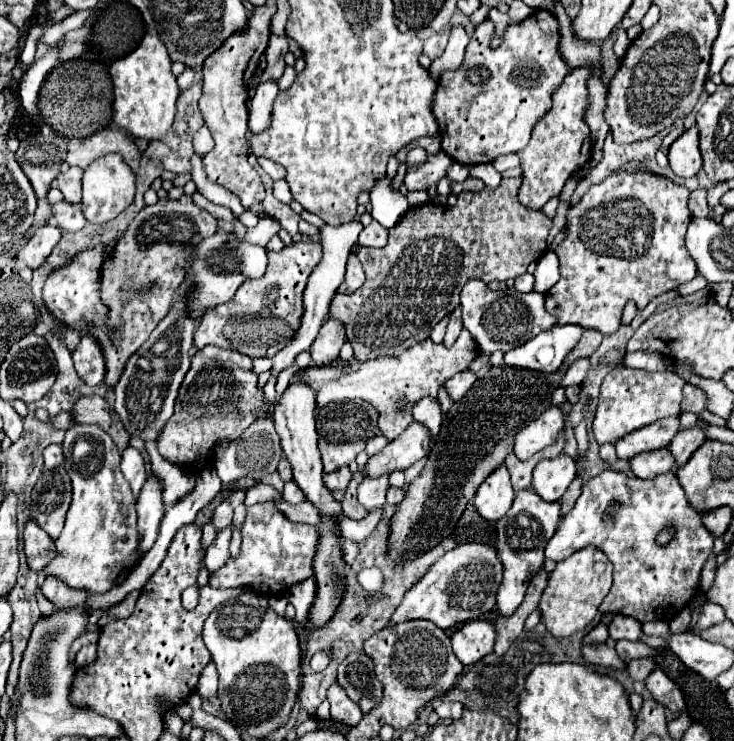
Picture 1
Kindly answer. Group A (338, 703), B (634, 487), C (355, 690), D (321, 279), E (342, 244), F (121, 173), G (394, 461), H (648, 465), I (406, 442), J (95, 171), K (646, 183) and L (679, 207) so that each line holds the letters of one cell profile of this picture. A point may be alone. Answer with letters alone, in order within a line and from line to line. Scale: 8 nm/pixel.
A
B
C
D E
F J
G I
H
K L

